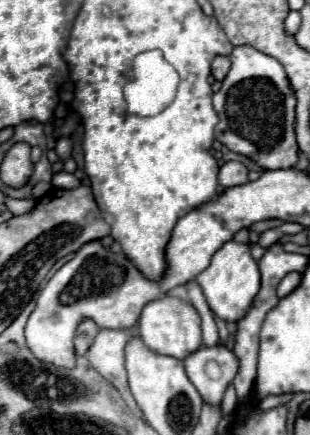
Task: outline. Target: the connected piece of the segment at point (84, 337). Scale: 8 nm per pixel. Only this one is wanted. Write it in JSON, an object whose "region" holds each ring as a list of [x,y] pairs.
{"region":[[[84,319],[82,323],[80,323],[80,327],[78,327],[78,333],[76,333],[76,339],[74,339],[74,347],[76,347],[76,355],[84,355],[88,349],[90,349],[90,345],[92,345],[92,341],[94,341],[94,337],[98,335],[98,325],[92,321],[92,319]]]}

